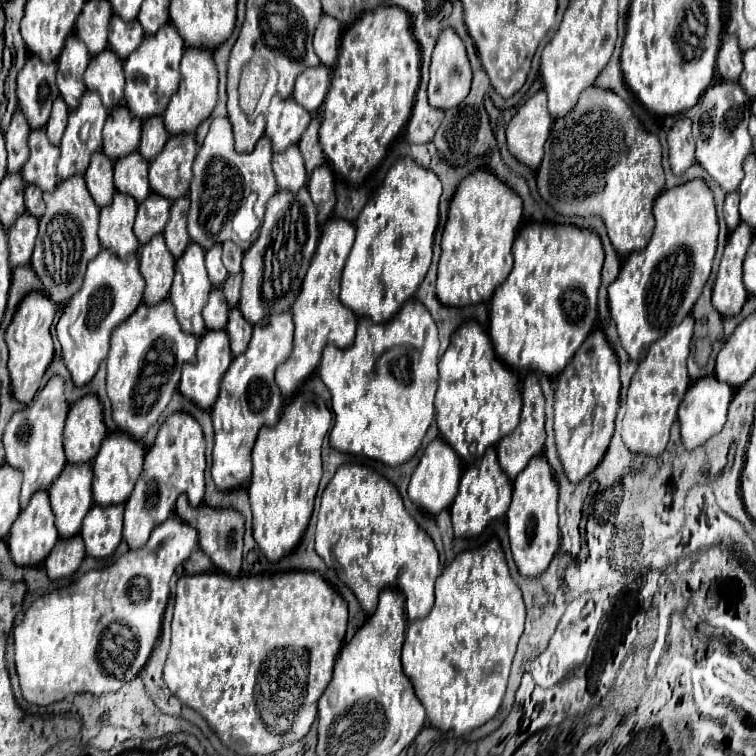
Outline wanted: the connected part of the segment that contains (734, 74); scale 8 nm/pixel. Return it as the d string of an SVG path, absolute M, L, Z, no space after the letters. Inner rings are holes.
M723 34L721 48L717 54L717 70L729 82L739 80L739 74L743 70L743 50L739 48L735 34Z

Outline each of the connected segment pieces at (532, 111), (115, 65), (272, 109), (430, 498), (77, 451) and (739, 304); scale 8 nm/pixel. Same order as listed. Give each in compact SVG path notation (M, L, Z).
M539 90L533 94L507 124L507 146L509 152L537 170L543 158L543 144L549 138L553 118L547 112L547 94Z
M105 48L99 56L91 58L85 72L85 84L99 94L107 110L115 108L123 100L123 60L119 60L111 48Z
M275 96L265 110L265 120L265 136L271 140L273 152L283 152L287 146L299 142L311 120L311 114L293 98L283 100Z
M437 438L425 448L425 452L423 452L413 476L411 476L409 498L419 508L423 508L431 514L439 514L439 512L443 512L451 506L451 500L455 498L455 492L457 492L457 486L459 486L459 476L461 476L459 456L455 456L455 450L443 438Z
M87 394L77 400L67 416L65 424L65 456L71 464L93 462L101 442L107 436L103 422L103 406L95 394Z
M741 222L739 228L731 232L729 242L725 246L713 286L713 306L717 308L717 312L721 312L721 316L739 314L747 300L747 290L743 288L741 278L741 264L751 240L753 240L751 226Z

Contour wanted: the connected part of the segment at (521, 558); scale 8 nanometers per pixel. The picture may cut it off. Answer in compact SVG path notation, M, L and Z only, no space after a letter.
M535 456L533 460L529 460L529 464L519 472L519 476L513 482L513 500L507 512L507 532L511 540L513 560L523 576L529 578L541 576L559 548L561 538L557 528L559 522L557 496L559 496L559 488L557 482L553 480L545 456Z

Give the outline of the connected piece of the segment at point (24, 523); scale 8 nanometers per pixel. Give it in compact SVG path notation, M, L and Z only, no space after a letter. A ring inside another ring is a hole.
M35 492L29 506L21 510L15 524L11 526L7 546L11 560L17 566L37 566L41 564L49 550L59 540L55 528L55 516L49 506L49 494Z

